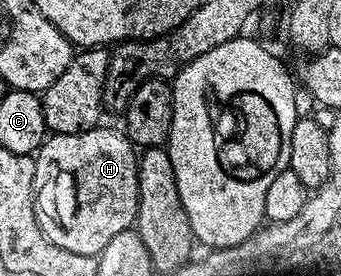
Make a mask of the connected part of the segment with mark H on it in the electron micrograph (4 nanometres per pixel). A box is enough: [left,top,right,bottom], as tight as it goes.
[32,126,140,257]

